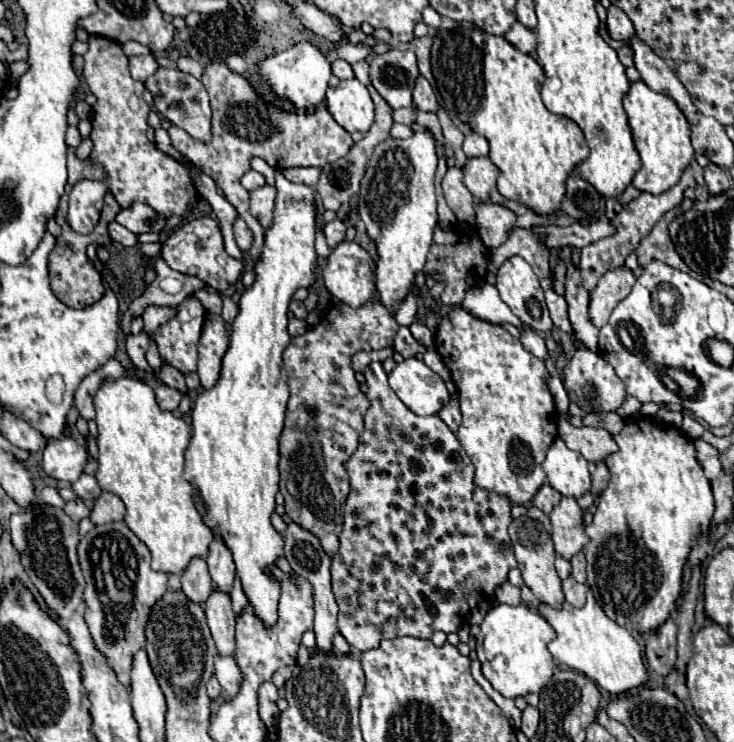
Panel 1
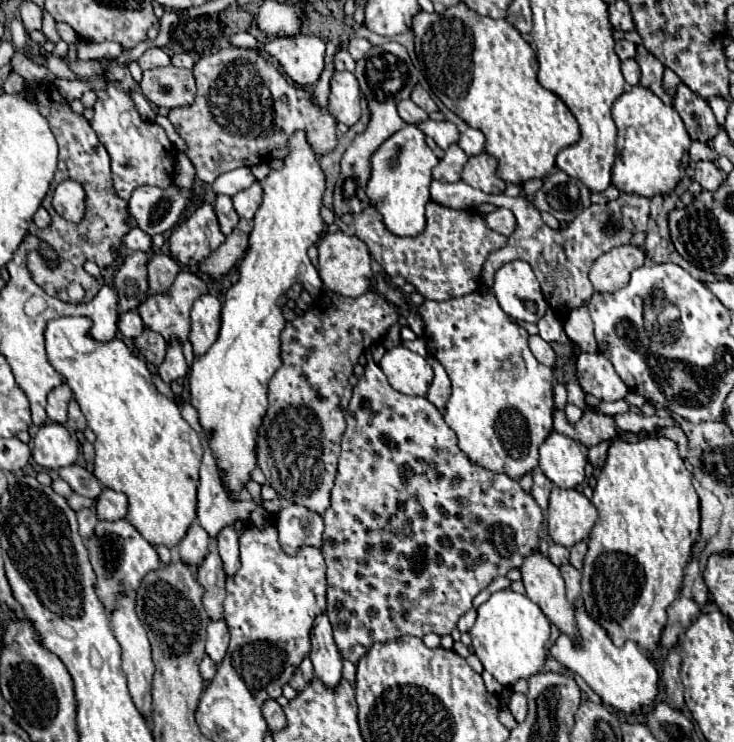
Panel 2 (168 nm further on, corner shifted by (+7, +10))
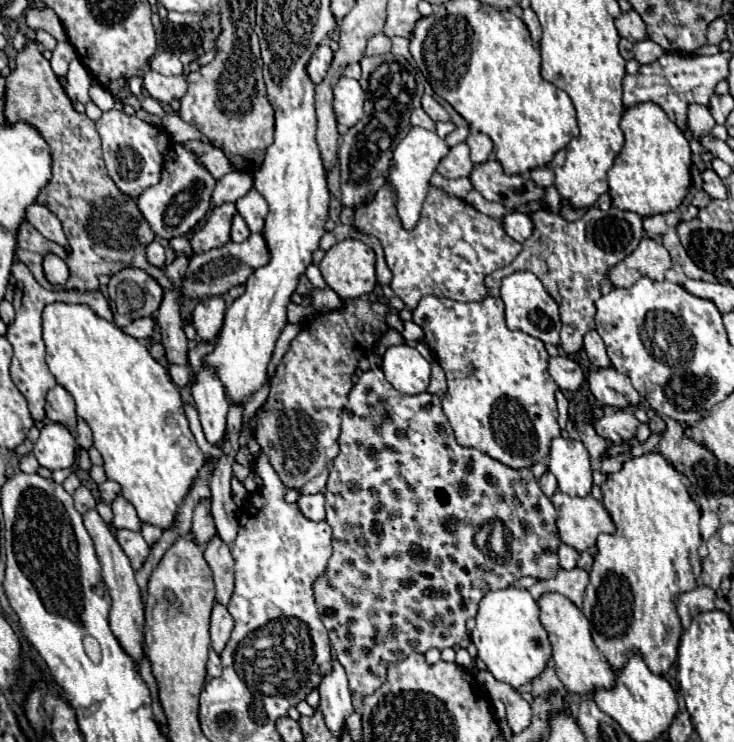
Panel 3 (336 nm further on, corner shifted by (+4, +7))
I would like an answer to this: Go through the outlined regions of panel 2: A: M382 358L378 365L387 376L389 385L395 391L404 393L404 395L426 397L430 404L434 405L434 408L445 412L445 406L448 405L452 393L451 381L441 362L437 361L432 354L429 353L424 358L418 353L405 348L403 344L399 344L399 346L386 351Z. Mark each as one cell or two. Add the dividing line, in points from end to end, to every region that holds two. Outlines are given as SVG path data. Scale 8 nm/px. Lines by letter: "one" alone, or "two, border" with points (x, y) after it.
A: two, border (426, 358), (433, 372), (432, 380), (425, 393), (426, 396)

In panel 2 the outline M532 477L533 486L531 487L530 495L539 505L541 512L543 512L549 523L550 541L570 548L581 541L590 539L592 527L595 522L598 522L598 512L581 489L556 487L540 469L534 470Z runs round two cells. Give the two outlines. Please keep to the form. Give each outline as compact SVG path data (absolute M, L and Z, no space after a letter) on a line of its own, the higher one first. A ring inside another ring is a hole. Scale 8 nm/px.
M540 469L534 470L532 477L533 486L531 487L530 495L532 495L537 505L539 505L543 515L546 516L551 488L554 487L554 484L546 477L545 474L542 473L542 470Z
M554 486L545 518L549 523L550 541L570 548L590 539L592 527L598 522L598 512L581 489Z

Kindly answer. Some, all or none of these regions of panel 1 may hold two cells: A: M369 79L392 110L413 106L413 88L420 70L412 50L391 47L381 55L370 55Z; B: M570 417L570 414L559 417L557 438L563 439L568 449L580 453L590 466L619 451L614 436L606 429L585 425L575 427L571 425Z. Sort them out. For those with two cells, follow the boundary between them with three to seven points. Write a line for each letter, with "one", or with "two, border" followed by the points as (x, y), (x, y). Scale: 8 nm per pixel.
A: one
B: one

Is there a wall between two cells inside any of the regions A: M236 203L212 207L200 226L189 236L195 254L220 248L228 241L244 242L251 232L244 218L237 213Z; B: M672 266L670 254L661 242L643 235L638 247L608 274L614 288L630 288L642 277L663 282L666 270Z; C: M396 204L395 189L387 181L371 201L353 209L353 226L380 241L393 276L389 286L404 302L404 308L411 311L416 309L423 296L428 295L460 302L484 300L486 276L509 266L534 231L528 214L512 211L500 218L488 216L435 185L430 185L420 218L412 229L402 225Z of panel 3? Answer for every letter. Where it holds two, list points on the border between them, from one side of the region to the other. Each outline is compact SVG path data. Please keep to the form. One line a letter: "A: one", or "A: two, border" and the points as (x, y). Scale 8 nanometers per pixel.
A: two, border (236, 212), (231, 219), (231, 240)
B: one
C: two, border (503, 217), (503, 229), (522, 244)

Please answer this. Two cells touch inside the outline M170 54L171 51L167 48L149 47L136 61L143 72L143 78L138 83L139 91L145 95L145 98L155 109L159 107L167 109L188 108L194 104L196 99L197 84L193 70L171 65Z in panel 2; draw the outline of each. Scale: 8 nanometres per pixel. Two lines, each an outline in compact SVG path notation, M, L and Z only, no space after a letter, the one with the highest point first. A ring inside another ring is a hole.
M149 47L149 49L147 49L143 55L137 59L136 63L138 63L142 71L167 66L171 64L170 54L171 51L167 48L162 49L160 47Z
M169 64L142 72L139 91L155 109L188 108L194 104L197 84L193 70Z

